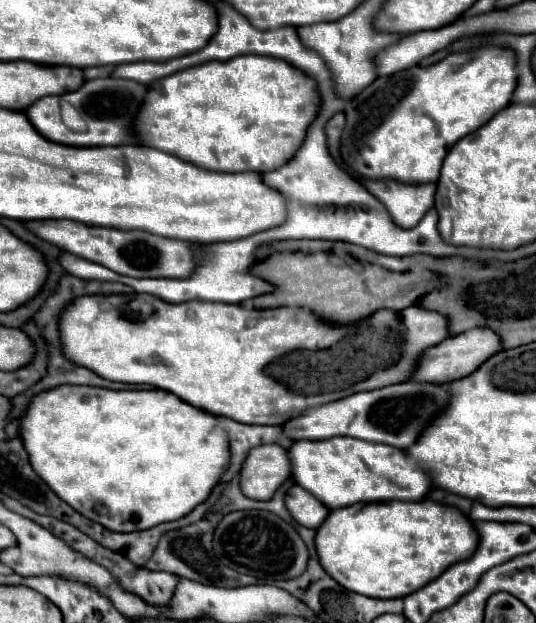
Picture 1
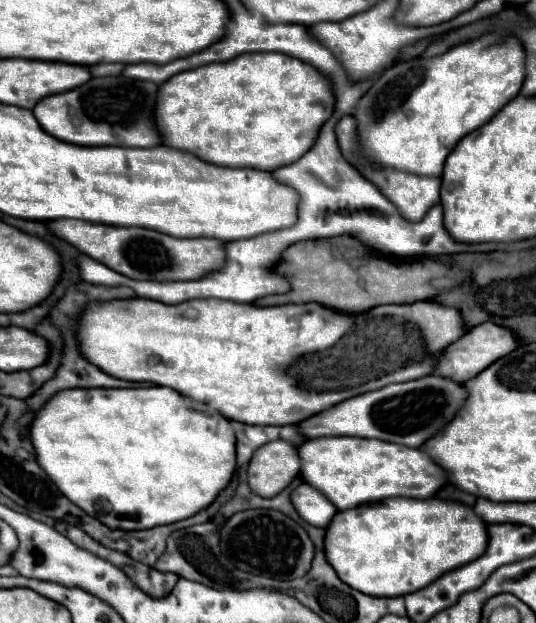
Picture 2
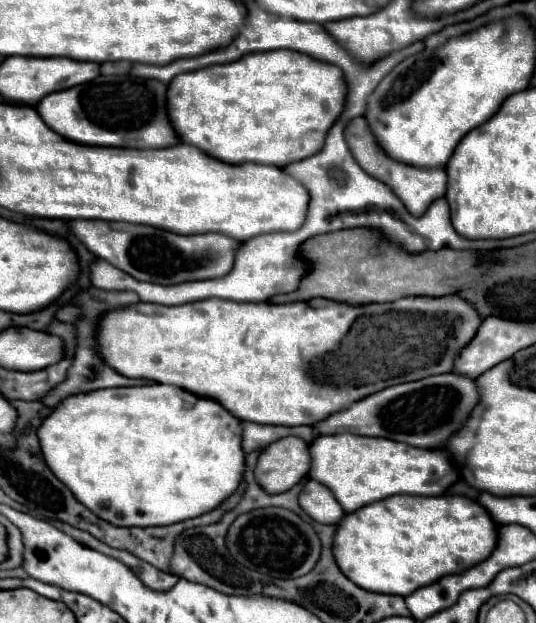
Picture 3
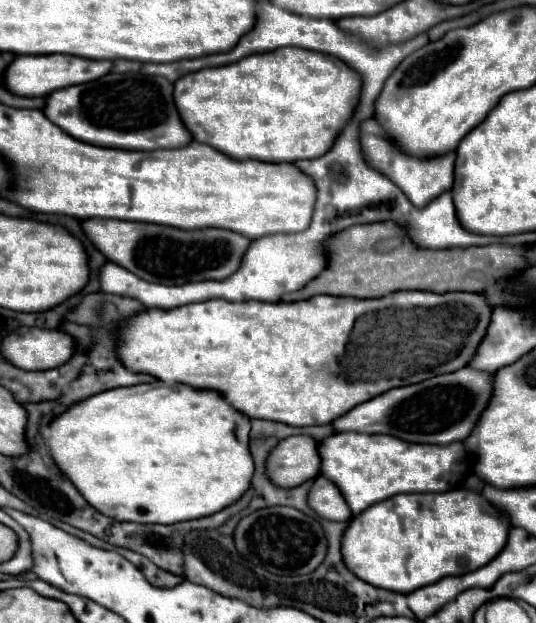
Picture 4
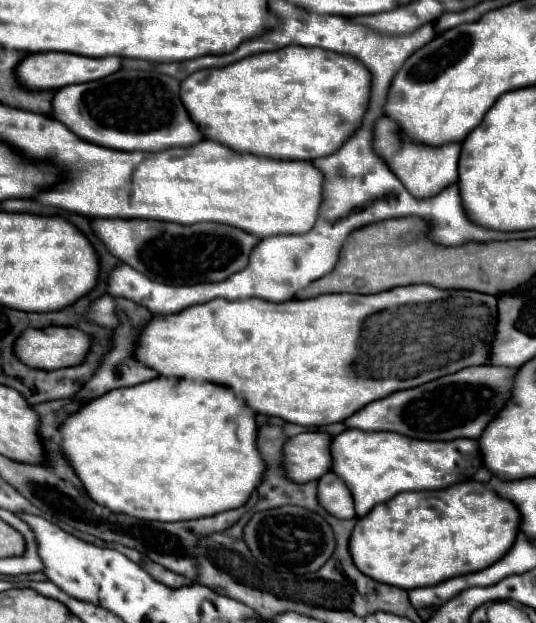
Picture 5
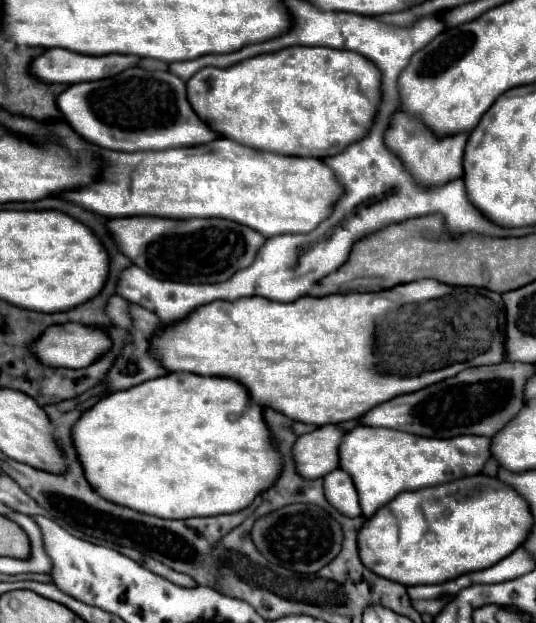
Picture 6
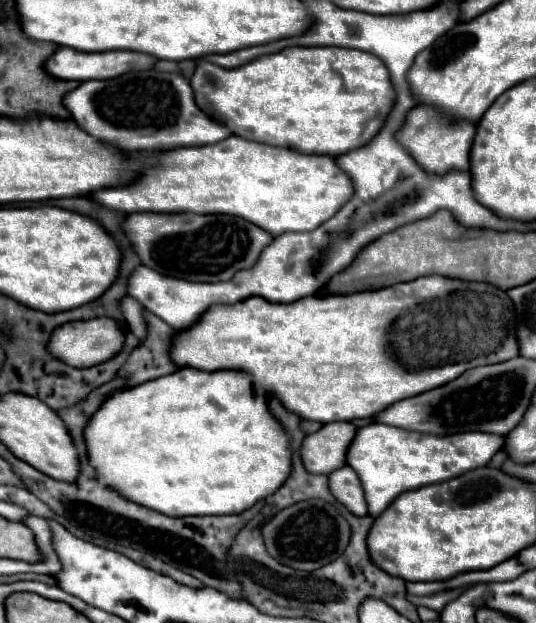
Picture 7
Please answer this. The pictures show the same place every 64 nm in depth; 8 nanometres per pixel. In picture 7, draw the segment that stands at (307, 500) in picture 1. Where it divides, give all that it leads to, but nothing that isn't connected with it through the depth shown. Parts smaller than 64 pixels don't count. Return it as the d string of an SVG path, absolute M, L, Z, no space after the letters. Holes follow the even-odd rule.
M344 466L340 470L334 470L330 474L330 490L336 496L338 502L342 502L352 514L356 516L366 516L368 514L368 504L364 498L362 482L354 468Z

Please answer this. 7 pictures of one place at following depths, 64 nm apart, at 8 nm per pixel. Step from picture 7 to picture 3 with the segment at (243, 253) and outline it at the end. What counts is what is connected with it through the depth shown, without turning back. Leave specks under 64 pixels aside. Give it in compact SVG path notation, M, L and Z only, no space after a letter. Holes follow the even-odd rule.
M72 220L70 228L94 256L110 262L126 274L132 274L136 280L156 284L180 284L190 280L222 278L232 270L236 250L242 244L240 240L218 232L184 236L154 226L106 220Z

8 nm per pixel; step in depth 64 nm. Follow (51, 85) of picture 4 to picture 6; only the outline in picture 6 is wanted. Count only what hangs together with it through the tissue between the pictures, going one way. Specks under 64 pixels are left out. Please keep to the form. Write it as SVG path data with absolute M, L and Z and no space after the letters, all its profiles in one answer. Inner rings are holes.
M46 50L32 62L30 70L36 78L48 84L78 84L110 78L130 66L138 66L138 62L138 56L126 54L104 54L100 58L92 58L88 54L72 54L72 50Z

